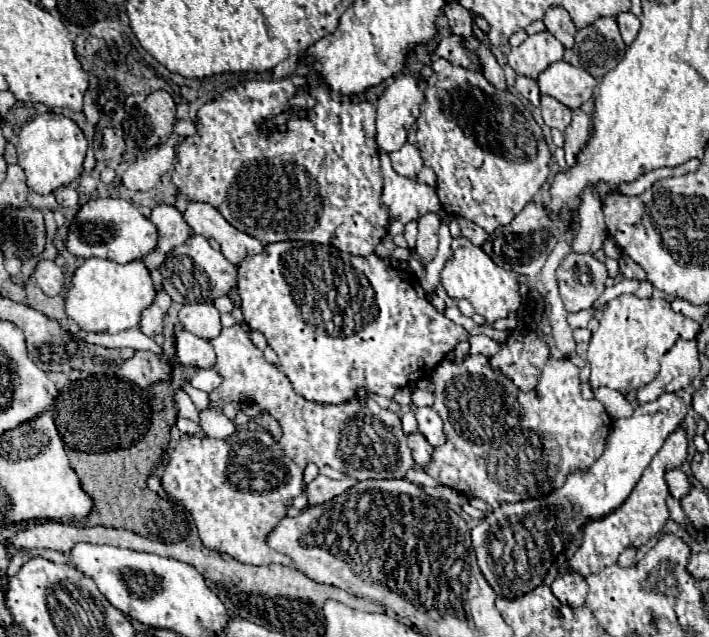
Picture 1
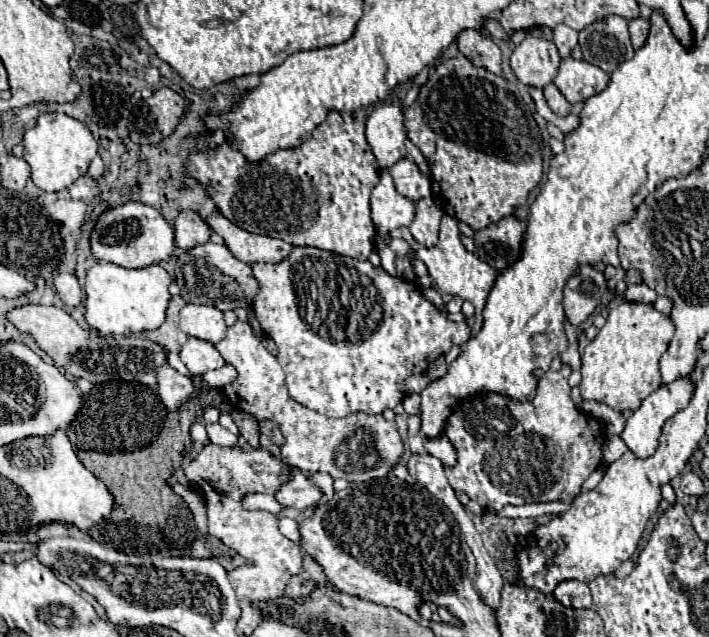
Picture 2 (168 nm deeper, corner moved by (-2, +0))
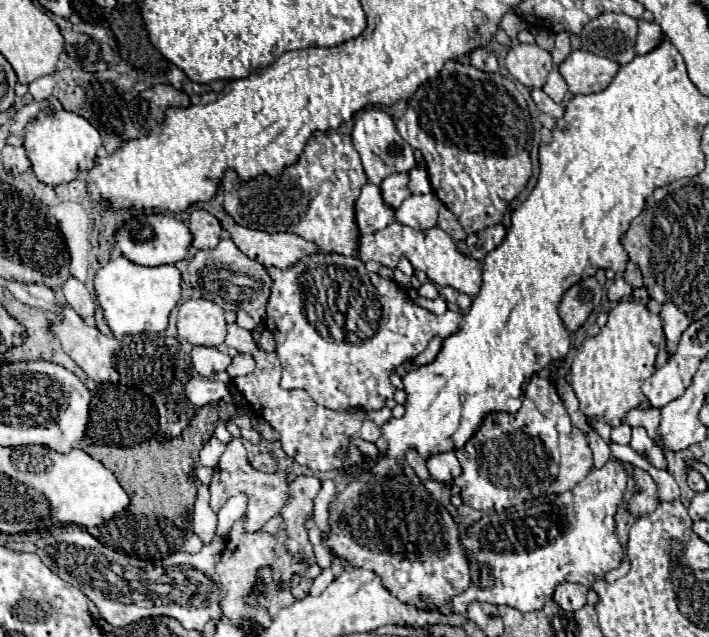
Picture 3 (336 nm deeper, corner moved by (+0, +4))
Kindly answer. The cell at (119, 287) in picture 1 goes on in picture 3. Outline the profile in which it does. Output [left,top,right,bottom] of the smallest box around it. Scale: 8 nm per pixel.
[94,257,180,335]

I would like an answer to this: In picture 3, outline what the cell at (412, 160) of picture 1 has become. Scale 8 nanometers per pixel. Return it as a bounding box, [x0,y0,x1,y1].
[380,175,410,207]

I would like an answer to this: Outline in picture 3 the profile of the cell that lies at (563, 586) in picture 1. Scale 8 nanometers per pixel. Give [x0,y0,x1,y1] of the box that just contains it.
[554,583,588,611]

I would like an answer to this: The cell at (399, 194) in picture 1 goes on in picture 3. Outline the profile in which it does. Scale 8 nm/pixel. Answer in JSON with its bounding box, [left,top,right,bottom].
[356,183,394,235]

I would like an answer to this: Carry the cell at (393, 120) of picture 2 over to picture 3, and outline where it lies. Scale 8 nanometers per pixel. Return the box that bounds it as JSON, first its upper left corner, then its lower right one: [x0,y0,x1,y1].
[352,107,416,185]

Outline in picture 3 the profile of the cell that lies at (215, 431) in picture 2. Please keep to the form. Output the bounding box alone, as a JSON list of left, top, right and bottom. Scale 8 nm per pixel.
[210,439,290,531]

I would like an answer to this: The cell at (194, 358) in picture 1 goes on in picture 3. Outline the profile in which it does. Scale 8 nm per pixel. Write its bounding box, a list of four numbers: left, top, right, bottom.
[190,347,230,375]

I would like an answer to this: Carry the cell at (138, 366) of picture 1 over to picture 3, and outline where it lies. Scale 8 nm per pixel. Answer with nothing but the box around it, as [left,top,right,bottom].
[184,379,230,407]

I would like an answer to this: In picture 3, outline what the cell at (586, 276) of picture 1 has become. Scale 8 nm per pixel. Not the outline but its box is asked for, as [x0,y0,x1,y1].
[558,277,602,331]

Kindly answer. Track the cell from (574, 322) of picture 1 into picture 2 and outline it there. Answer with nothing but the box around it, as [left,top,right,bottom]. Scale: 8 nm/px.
[624,283,658,303]

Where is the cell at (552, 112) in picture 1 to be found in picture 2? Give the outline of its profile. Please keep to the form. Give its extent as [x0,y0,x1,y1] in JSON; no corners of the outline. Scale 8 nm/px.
[544,83,570,115]

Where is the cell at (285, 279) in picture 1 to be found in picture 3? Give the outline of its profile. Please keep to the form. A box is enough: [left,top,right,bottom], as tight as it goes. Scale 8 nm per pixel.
[266,251,460,411]

